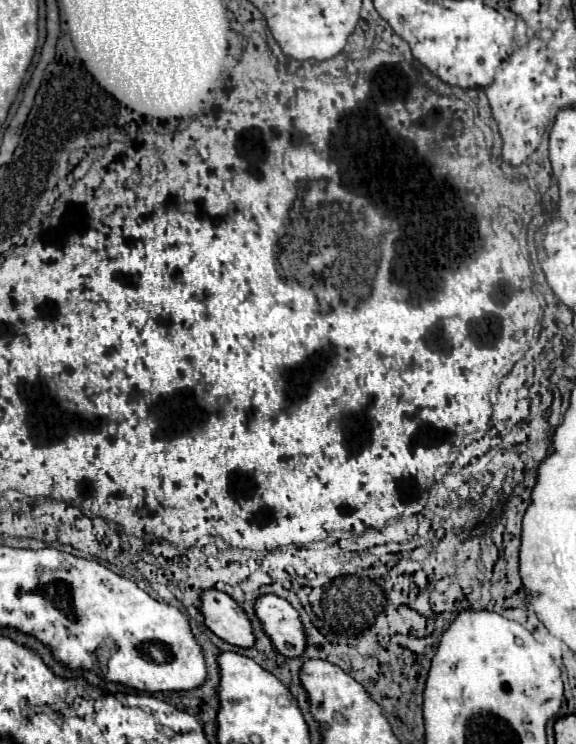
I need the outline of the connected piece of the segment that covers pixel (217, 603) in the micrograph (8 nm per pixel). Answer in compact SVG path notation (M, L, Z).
M204 590L200 594L204 626L228 644L250 648L254 644L252 628L244 610L236 600L220 590Z

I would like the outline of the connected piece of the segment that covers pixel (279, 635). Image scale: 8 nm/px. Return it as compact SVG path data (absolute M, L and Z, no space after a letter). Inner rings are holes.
M274 594L258 596L254 600L254 614L276 652L286 658L302 656L306 646L304 630L300 626L298 612L286 600Z

